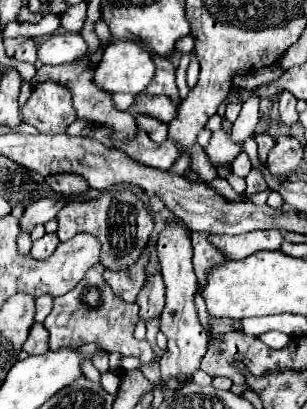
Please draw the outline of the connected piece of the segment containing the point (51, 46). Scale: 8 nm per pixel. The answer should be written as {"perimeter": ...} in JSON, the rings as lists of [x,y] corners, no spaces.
{"perimeter":[[[52,34],[38,46],[38,58],[48,66],[58,66],[86,54],[86,48],[80,34]]]}

